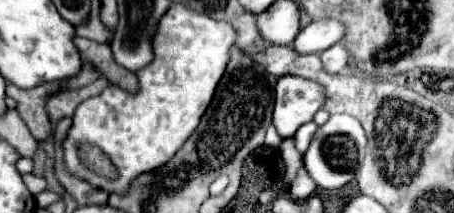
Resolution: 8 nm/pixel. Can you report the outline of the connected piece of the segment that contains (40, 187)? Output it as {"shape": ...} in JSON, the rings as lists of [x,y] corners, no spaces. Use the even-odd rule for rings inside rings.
{"shape":[[[24,175],[24,183],[26,183],[26,187],[30,189],[32,195],[38,195],[46,189],[46,179],[36,177],[36,175]]]}

